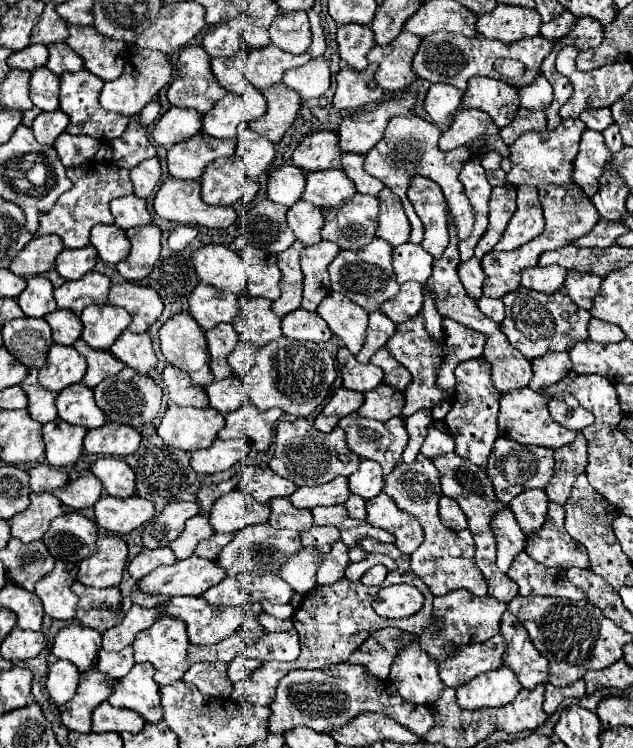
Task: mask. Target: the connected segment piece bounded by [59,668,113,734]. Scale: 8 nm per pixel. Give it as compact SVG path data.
M93 668L81 674L75 696L59 706L63 724L73 732L91 732L91 714L111 694L113 680L95 672Z

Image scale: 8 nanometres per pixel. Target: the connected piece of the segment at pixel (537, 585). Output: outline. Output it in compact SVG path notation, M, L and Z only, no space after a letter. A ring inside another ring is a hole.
M525 552L515 556L509 578L519 584L521 596L563 596L569 600L587 600L585 592L575 588L563 570L547 568L531 560Z

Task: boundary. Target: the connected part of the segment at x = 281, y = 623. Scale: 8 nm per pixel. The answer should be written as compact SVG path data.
M261 612L259 614L259 622L263 624L263 628L267 632L279 632L279 630L291 630L293 628L293 622L291 620L281 620L281 618L269 616L267 612Z

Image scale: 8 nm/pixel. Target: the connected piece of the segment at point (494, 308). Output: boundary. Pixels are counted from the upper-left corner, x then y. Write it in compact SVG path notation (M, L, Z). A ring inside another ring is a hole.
M481 296L479 302L477 302L477 306L493 322L501 322L505 318L505 310L503 310L503 302L501 300L487 300L485 296Z

